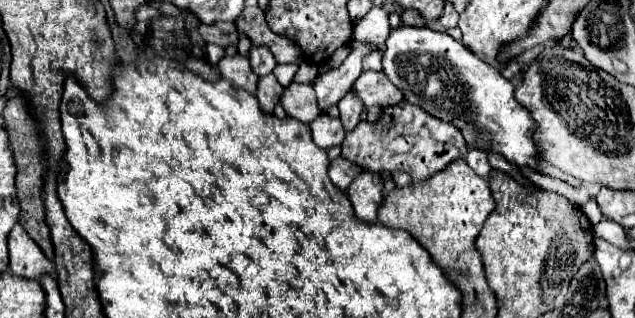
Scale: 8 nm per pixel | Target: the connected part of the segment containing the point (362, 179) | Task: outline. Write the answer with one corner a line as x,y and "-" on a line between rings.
363,170
349,186
347,196
353,204
355,216
363,222
377,222
377,208
383,200
383,178

